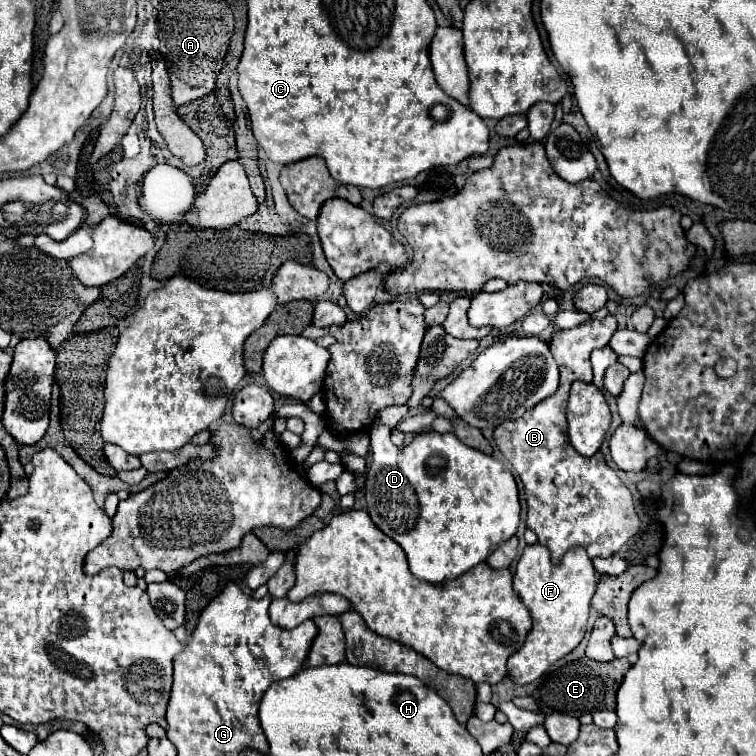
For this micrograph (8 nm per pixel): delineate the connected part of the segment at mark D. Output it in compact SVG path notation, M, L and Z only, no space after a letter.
M383 425L371 427L371 463L367 467L365 501L373 523L393 541L397 541L407 559L411 573L427 583L441 583L467 573L477 563L483 563L489 553L515 535L519 525L519 491L511 471L491 455L475 451L461 443L453 433L425 431L397 451L389 439L391 429Z

